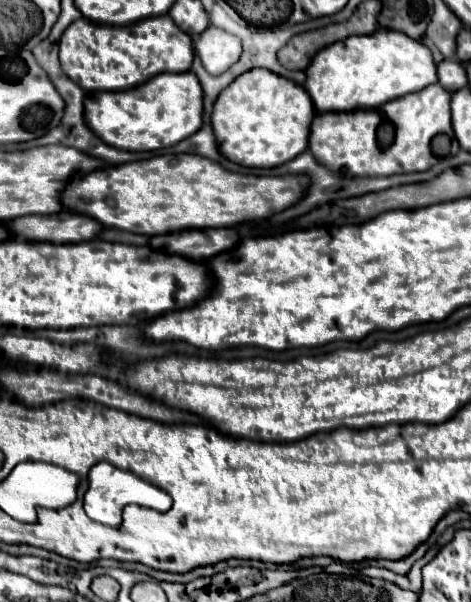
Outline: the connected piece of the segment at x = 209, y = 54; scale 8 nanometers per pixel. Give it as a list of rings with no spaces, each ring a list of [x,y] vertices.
[[[211,25],[207,27],[207,31],[203,31],[203,35],[197,37],[195,51],[199,53],[203,67],[211,75],[221,75],[233,63],[239,61],[243,47],[241,47],[239,37],[227,33],[225,29]]]

